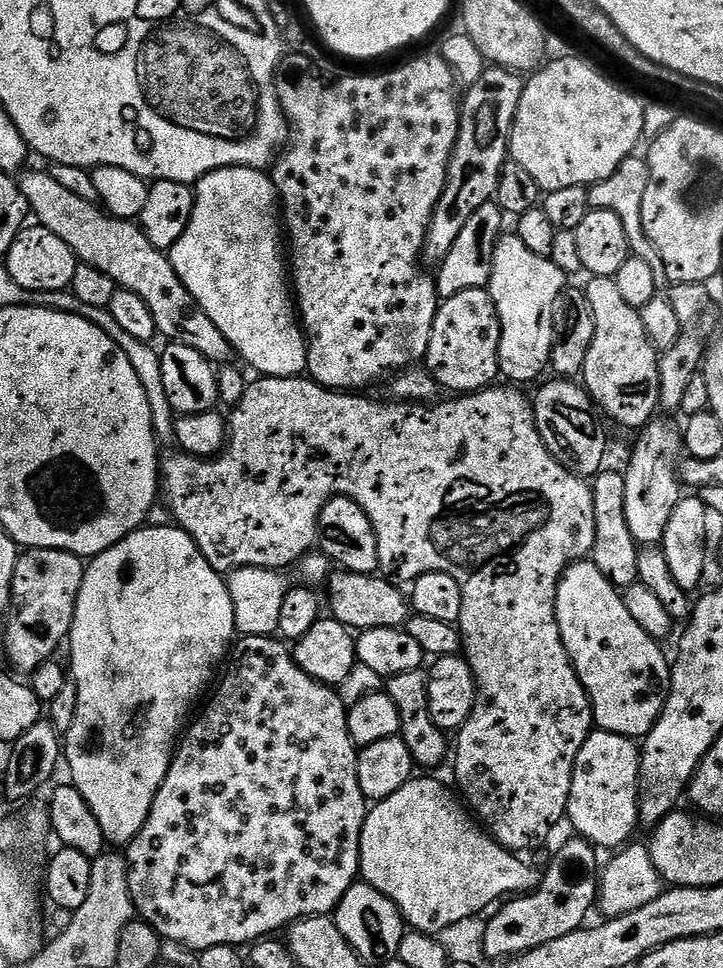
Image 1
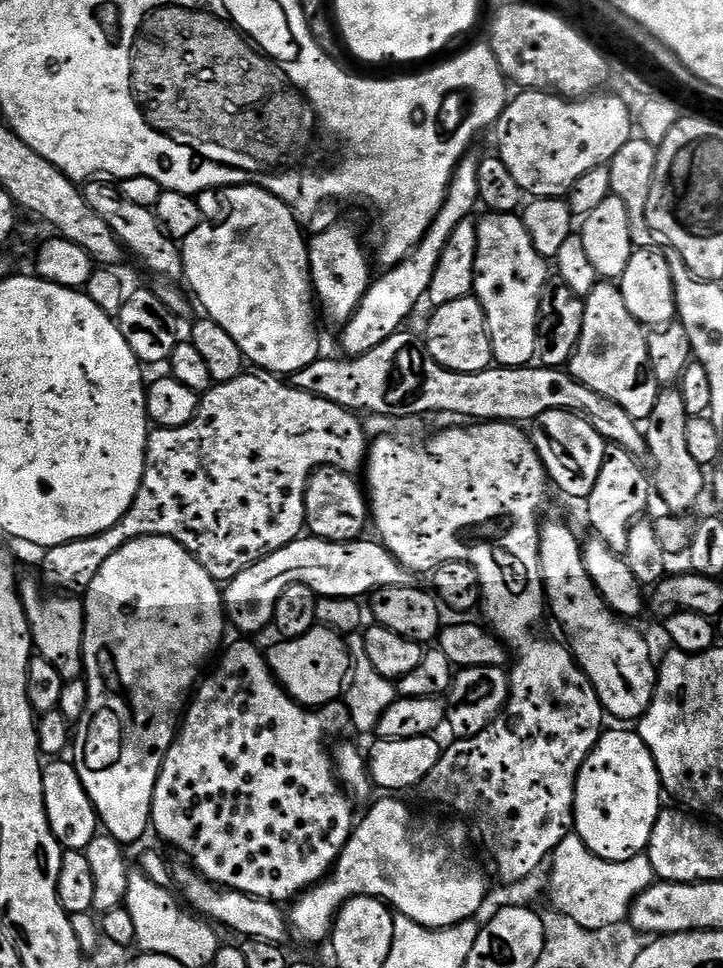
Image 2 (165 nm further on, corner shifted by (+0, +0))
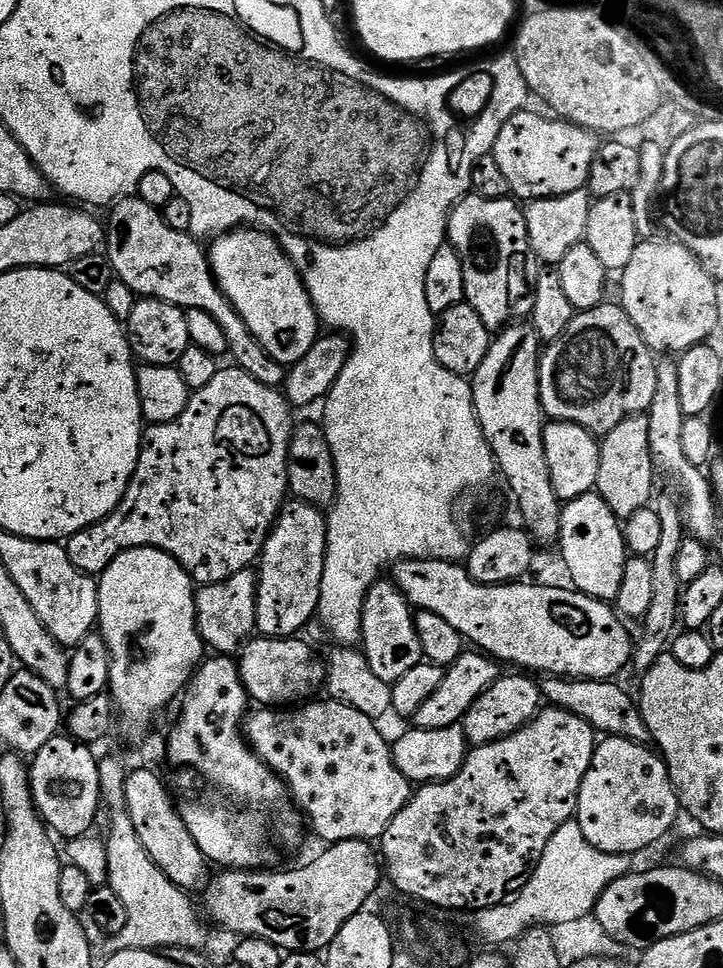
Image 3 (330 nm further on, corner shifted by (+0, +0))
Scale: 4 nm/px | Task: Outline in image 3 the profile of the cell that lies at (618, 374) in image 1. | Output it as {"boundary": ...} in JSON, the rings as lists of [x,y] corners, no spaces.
{"boundary":[[[605,302],[585,312],[577,311],[566,334],[551,341],[540,358],[540,401],[545,417],[577,424],[593,434],[614,430],[618,422],[647,413],[658,386],[657,367],[657,357],[619,303]]]}

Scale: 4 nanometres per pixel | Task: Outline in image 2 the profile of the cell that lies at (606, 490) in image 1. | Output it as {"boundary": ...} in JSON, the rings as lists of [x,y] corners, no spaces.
{"boundary":[[[609,447],[604,454],[602,470],[598,470],[598,482],[586,498],[588,504],[588,524],[593,528],[595,539],[619,553],[626,550],[626,541],[630,539],[630,530],[637,520],[645,515],[648,499],[653,499],[654,492],[650,487],[650,476],[639,459],[631,456],[626,450]]]}

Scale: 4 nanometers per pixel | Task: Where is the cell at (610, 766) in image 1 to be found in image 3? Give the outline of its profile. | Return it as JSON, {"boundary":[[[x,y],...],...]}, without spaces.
{"boundary":[[[608,736],[597,743],[590,770],[586,770],[586,778],[582,778],[580,793],[576,796],[574,817],[582,826],[582,834],[586,834],[586,842],[590,842],[590,846],[606,854],[637,854],[643,848],[658,843],[675,826],[676,815],[681,815],[681,812],[668,767],[651,747],[635,744],[621,736]]]}

